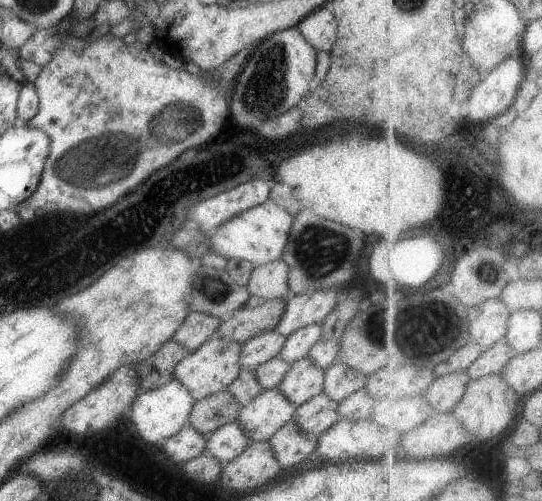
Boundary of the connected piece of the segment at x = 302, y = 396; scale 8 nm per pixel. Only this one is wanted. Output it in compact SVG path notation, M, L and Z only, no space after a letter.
M304 357L291 364L278 390L282 391L290 402L299 406L324 392L324 379L325 371L314 364L311 358Z

